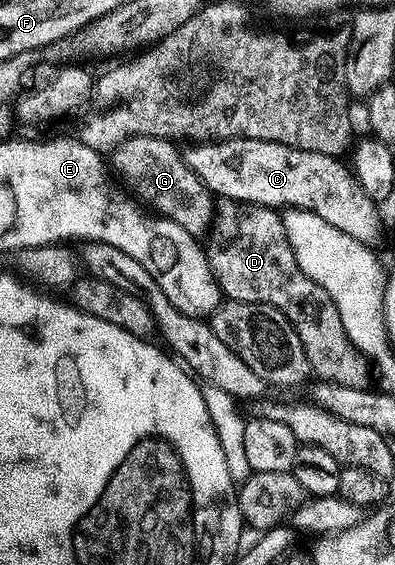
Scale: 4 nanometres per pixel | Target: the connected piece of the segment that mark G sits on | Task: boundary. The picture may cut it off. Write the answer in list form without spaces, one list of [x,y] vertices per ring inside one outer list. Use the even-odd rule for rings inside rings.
[[[149,135],[127,137],[109,154],[109,166],[114,177],[144,207],[152,206],[147,208],[156,215],[168,218],[173,224],[185,228],[185,232],[196,236],[208,233],[213,216],[213,195],[203,185],[203,181],[188,169],[180,151],[172,141],[165,138],[151,138]]]

